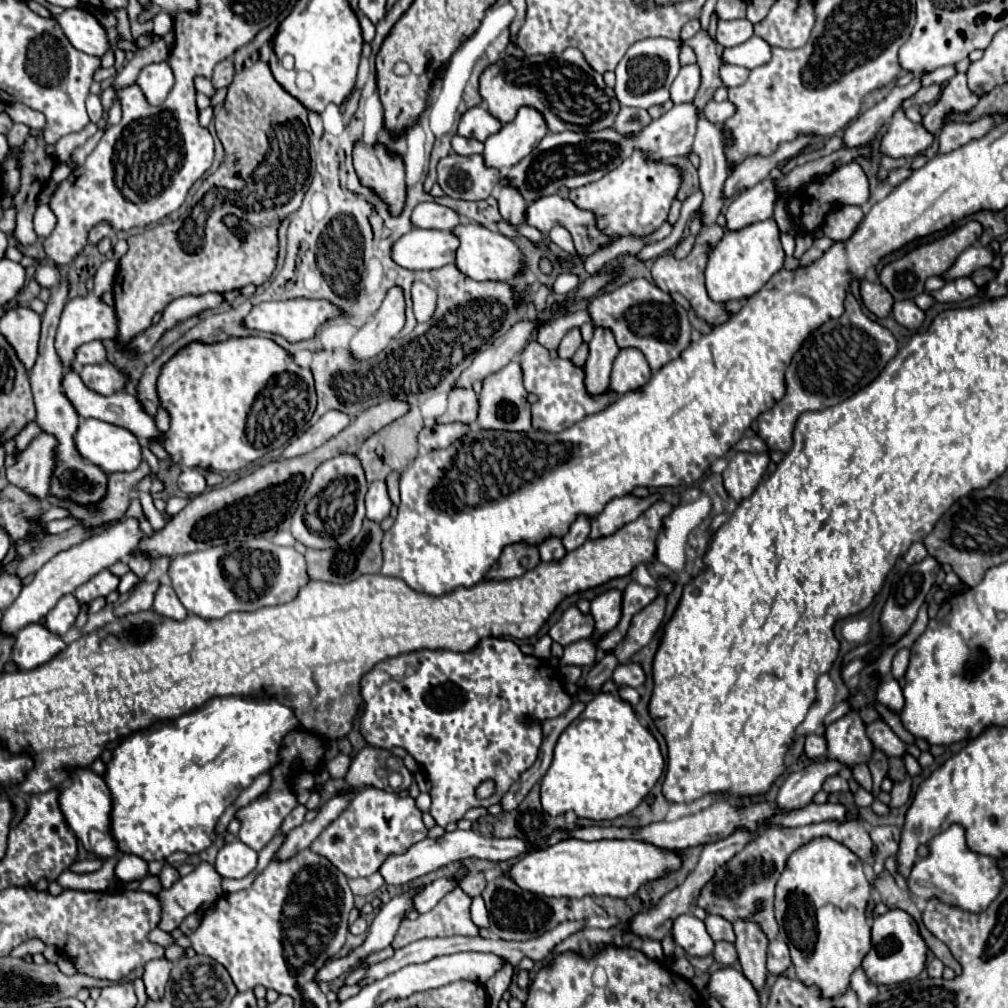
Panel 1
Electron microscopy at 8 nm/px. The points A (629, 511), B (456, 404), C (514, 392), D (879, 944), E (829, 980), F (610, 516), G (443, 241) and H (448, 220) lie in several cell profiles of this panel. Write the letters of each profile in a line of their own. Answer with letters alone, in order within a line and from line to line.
A F
B
C
D
E
G
H

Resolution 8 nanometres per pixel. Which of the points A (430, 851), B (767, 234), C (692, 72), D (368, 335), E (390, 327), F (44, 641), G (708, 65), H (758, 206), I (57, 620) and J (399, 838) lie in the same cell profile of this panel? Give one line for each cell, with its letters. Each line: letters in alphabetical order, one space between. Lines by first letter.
A
B
C
D E
F
G
H
I
J

